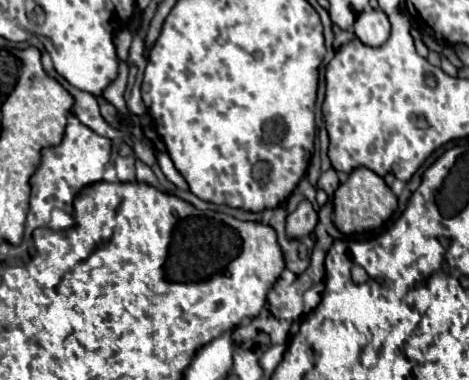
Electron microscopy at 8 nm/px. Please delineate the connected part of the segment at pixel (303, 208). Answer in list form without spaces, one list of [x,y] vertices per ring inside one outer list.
[[[302,199],[294,213],[286,217],[286,235],[290,239],[302,239],[314,231],[318,223],[318,215],[308,199]]]

